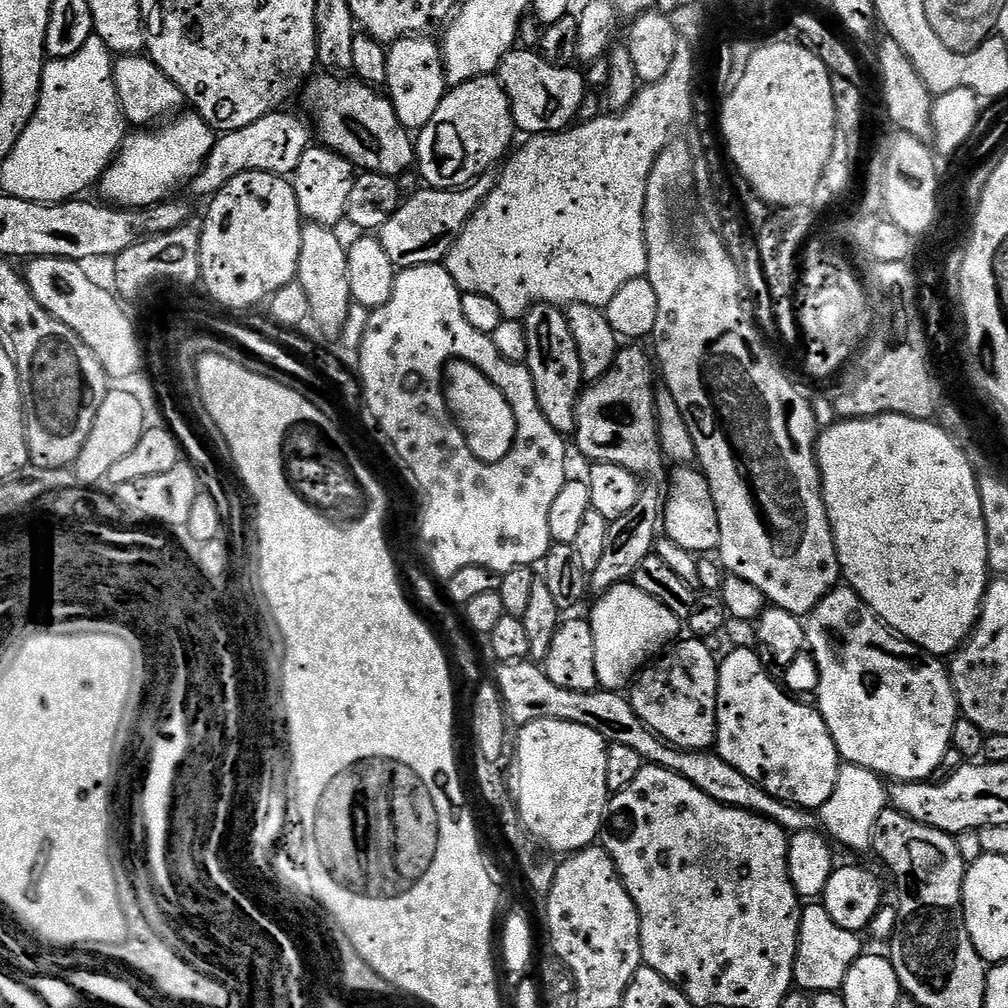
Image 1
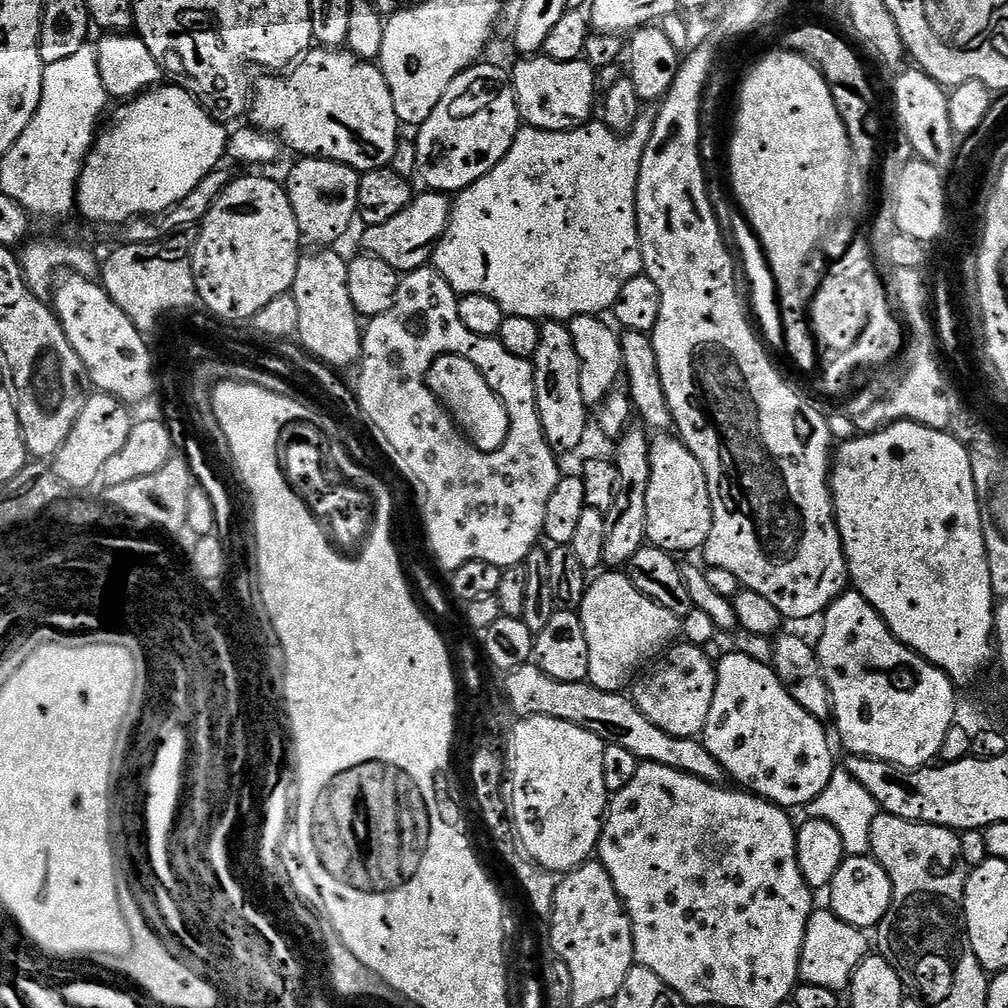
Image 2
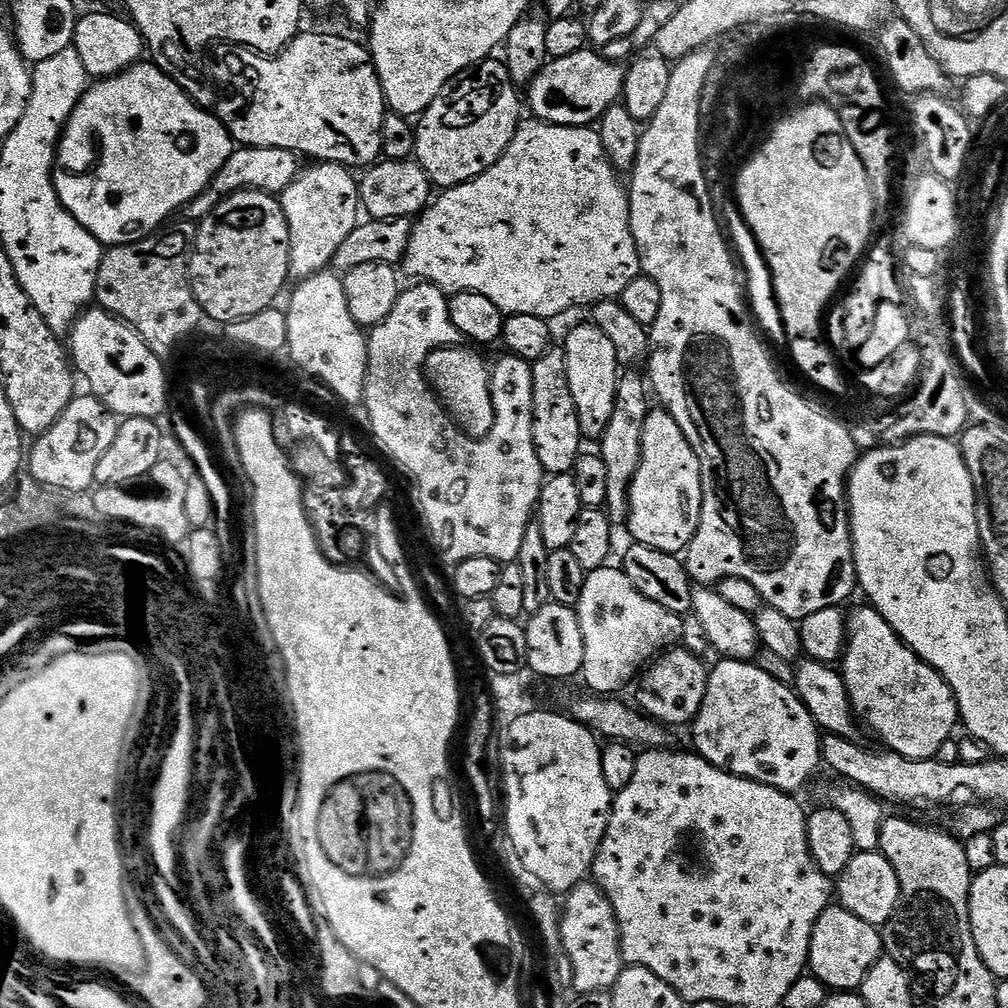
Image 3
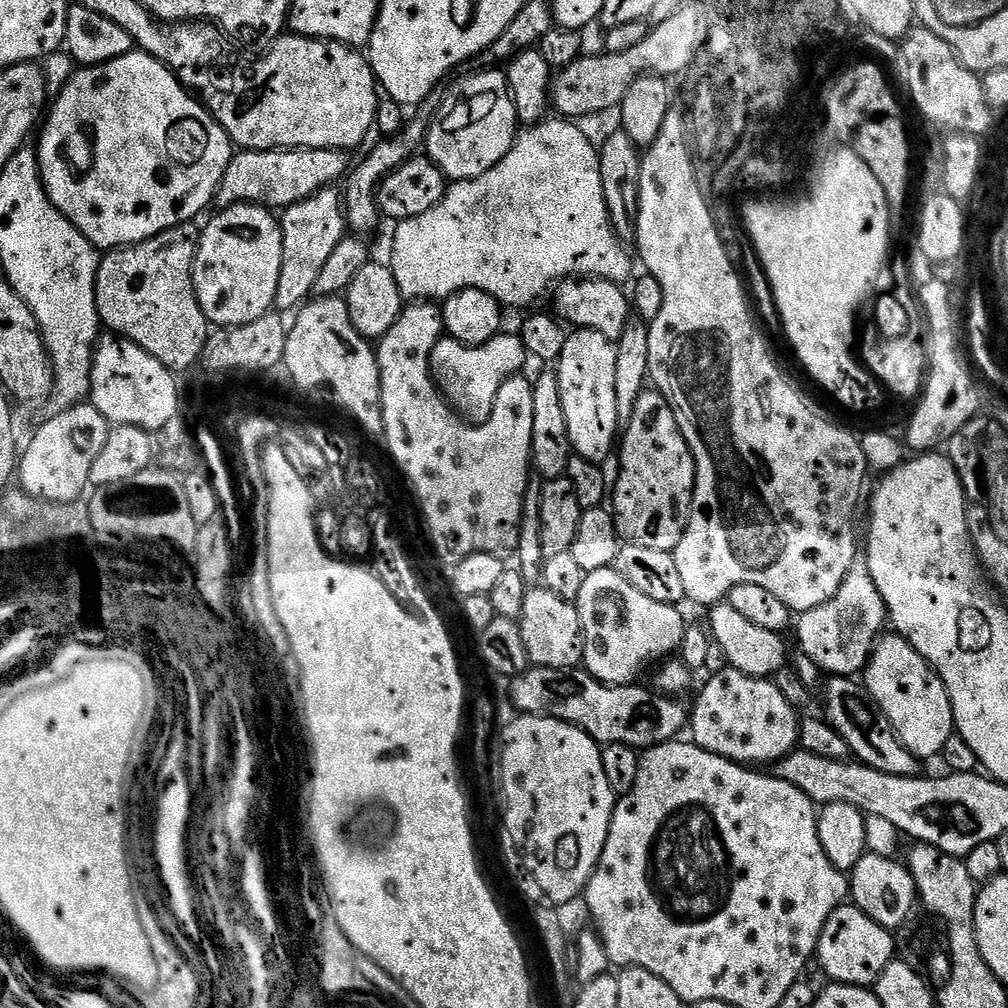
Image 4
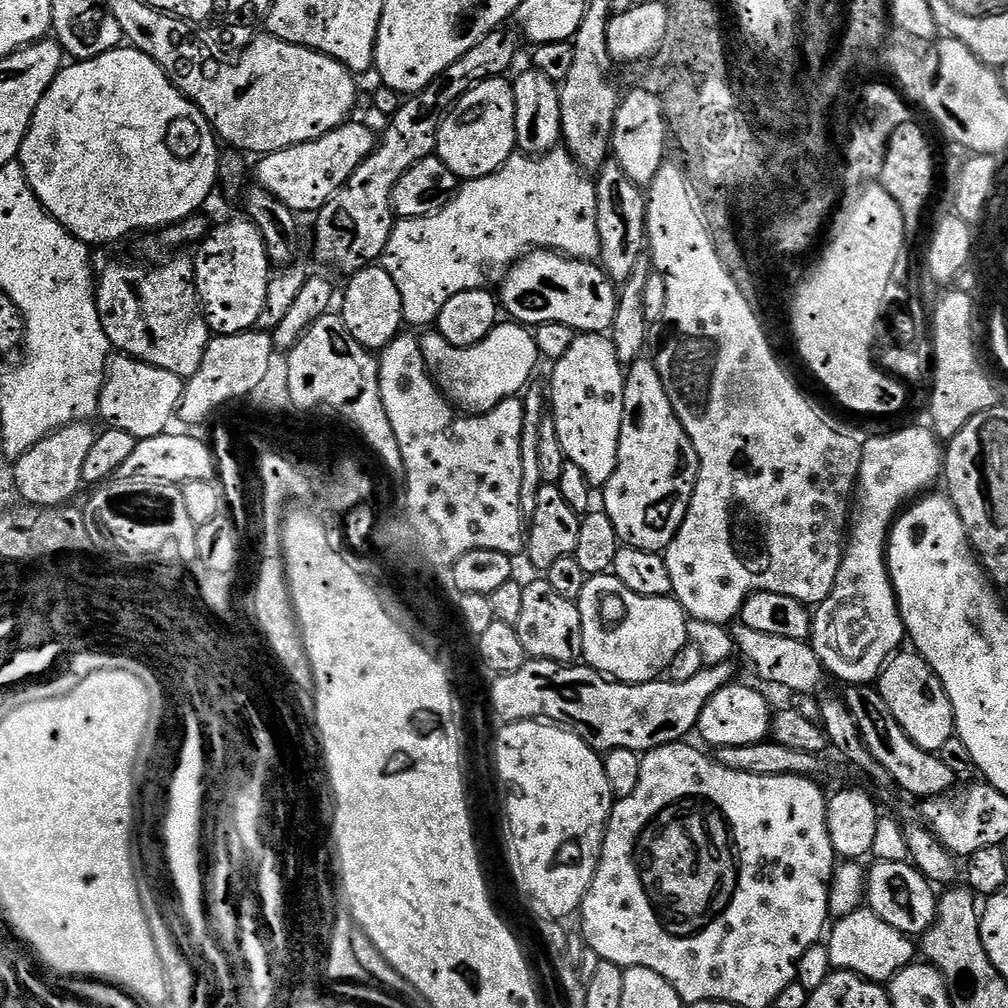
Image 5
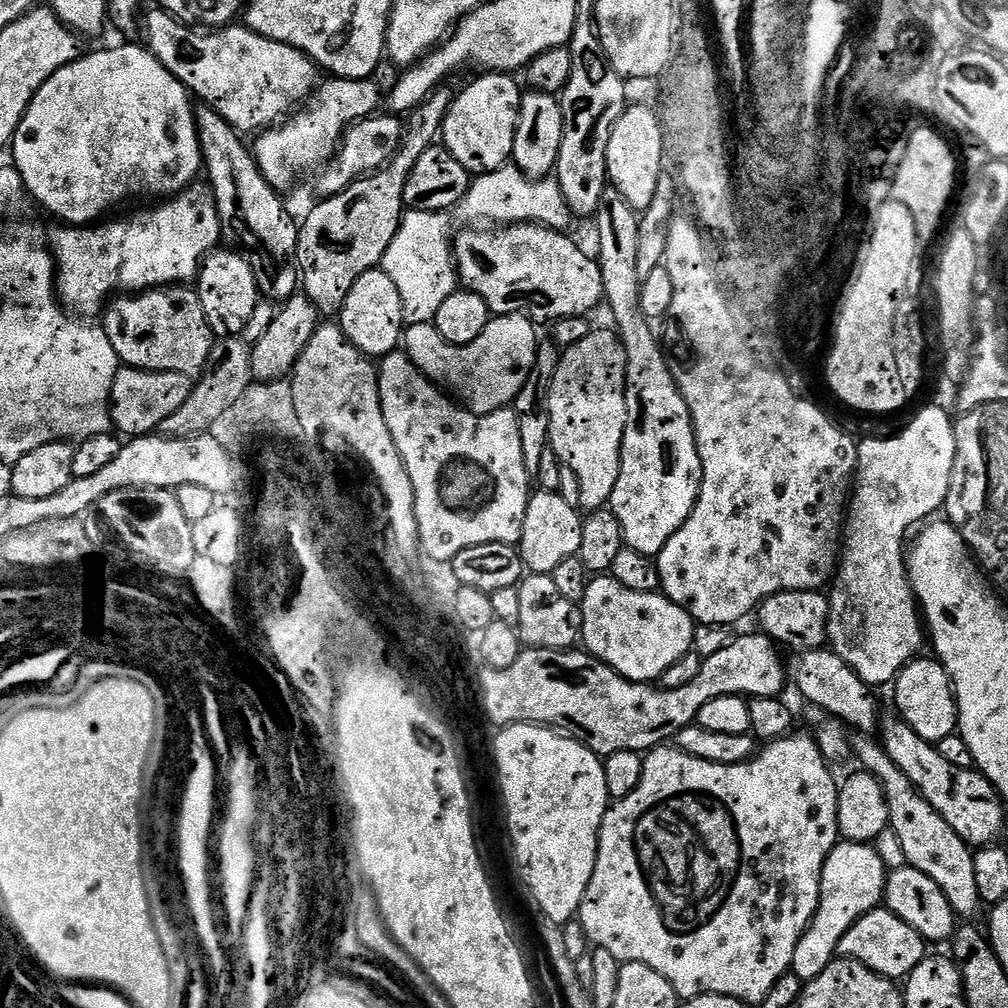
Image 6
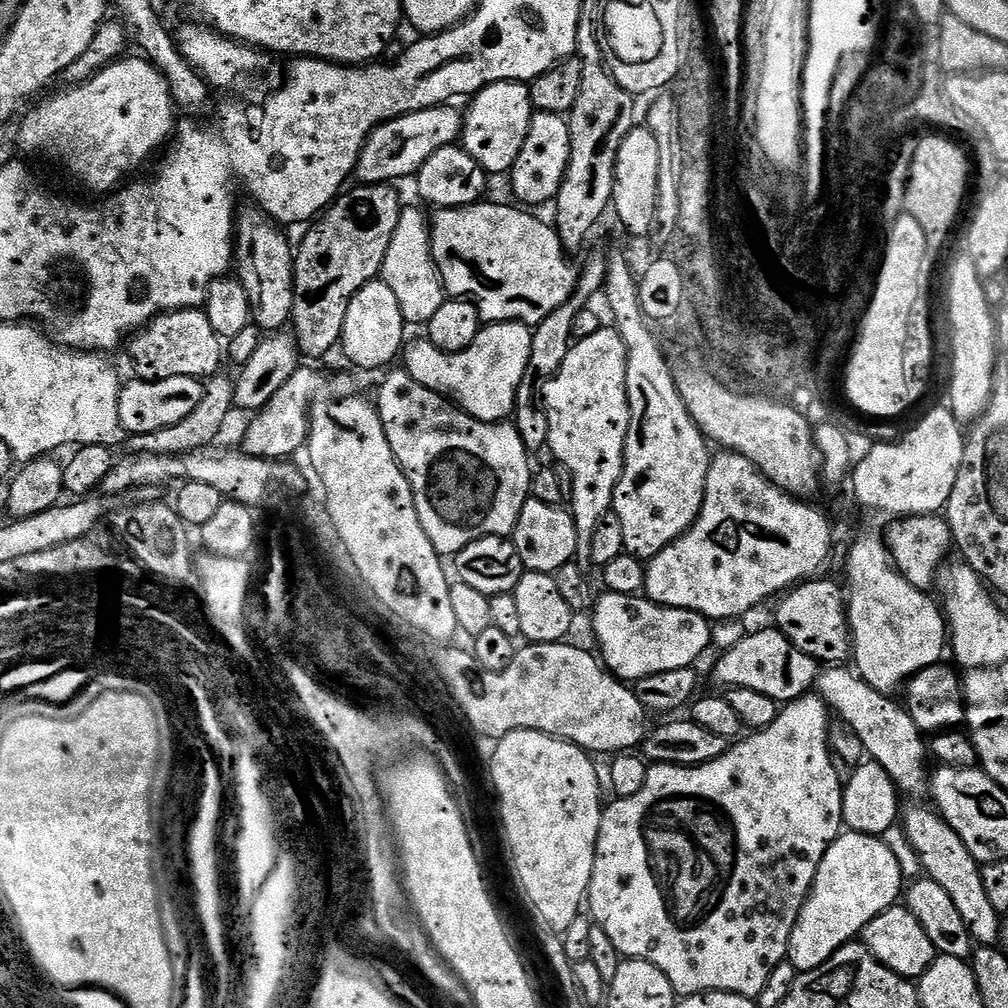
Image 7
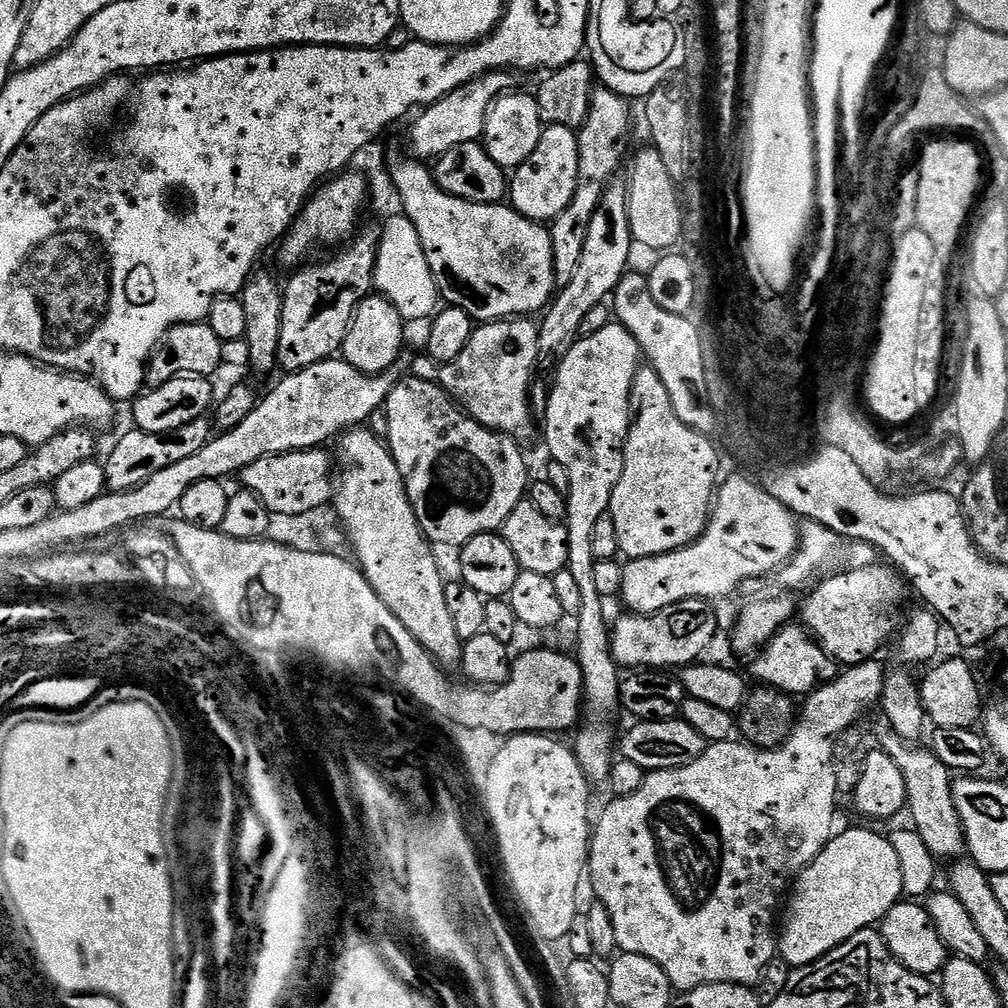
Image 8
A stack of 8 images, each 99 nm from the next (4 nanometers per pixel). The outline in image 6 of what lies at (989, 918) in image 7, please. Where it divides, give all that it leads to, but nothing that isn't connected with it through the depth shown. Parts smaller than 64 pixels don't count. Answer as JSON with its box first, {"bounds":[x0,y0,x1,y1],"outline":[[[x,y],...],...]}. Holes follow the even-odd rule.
{"bounds":[852,734,982,917],"outline":[[[856,734],[852,736],[852,754],[858,761],[863,771],[869,772],[886,794],[886,806],[888,807],[888,823],[898,834],[898,842],[902,842],[902,851],[908,859],[907,867],[922,870],[926,878],[931,878],[938,890],[946,894],[946,902],[955,910],[957,917],[972,916],[982,908],[980,895],[978,894],[977,880],[974,875],[974,852],[968,841],[962,839],[926,802],[926,798],[916,791],[916,787],[894,766],[894,762],[886,754],[883,744],[868,734]]]}

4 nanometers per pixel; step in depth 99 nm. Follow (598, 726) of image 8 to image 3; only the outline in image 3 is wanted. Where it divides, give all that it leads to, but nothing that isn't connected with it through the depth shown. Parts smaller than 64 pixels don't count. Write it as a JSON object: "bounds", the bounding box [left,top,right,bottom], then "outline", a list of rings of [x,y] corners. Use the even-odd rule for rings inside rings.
{"bounds":[562,323,622,438],"outline":[[[595,323],[580,324],[568,337],[562,341],[564,357],[566,358],[566,374],[570,374],[570,394],[574,394],[574,406],[578,406],[578,426],[585,438],[598,438],[610,426],[610,414],[614,414],[616,401],[616,381],[622,375],[622,365],[618,362],[618,354],[614,342],[602,334]]]}

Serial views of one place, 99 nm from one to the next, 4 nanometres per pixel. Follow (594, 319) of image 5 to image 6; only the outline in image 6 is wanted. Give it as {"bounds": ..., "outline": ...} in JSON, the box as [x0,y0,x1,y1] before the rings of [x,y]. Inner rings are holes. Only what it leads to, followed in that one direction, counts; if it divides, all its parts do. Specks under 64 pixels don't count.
{"bounds":[452,224,604,325],"outline":[[[514,224],[511,226],[501,227],[499,230],[484,230],[488,232],[464,232],[455,237],[452,241],[452,250],[456,258],[456,271],[458,280],[467,291],[478,294],[488,307],[489,313],[497,316],[509,316],[510,314],[518,314],[524,316],[528,320],[535,322],[537,325],[547,325],[549,322],[555,322],[563,318],[563,316],[588,316],[596,307],[601,307],[604,298],[604,287],[602,286],[602,270],[599,263],[595,259],[592,260],[571,240],[570,237],[564,236],[563,231],[555,228],[545,228],[539,224]]]}

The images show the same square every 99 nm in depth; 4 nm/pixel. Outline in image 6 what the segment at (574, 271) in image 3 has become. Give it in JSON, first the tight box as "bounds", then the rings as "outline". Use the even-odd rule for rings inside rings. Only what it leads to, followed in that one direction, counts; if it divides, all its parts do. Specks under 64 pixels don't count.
{"bounds":[380,162,574,325],"outline":[[[511,162],[493,172],[477,175],[458,205],[459,212],[464,220],[485,220],[488,226],[539,224],[545,228],[564,230],[574,220],[555,178],[532,180]],[[405,211],[400,220],[398,234],[386,249],[380,268],[394,282],[402,297],[405,325],[433,323],[442,302],[458,290],[456,258],[452,250],[454,231],[448,212]]]}

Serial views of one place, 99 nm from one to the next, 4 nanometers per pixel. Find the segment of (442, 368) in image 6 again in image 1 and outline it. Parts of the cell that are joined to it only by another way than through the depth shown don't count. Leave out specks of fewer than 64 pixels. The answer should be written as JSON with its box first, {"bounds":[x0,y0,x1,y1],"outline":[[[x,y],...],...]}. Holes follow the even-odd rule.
{"bounds":[444,360,516,464],"outline":[[[451,360],[444,368],[444,397],[456,425],[464,432],[464,441],[470,446],[474,458],[484,464],[493,464],[510,454],[516,437],[514,410],[504,392],[494,386],[482,370],[470,366],[470,362],[465,360]]]}

